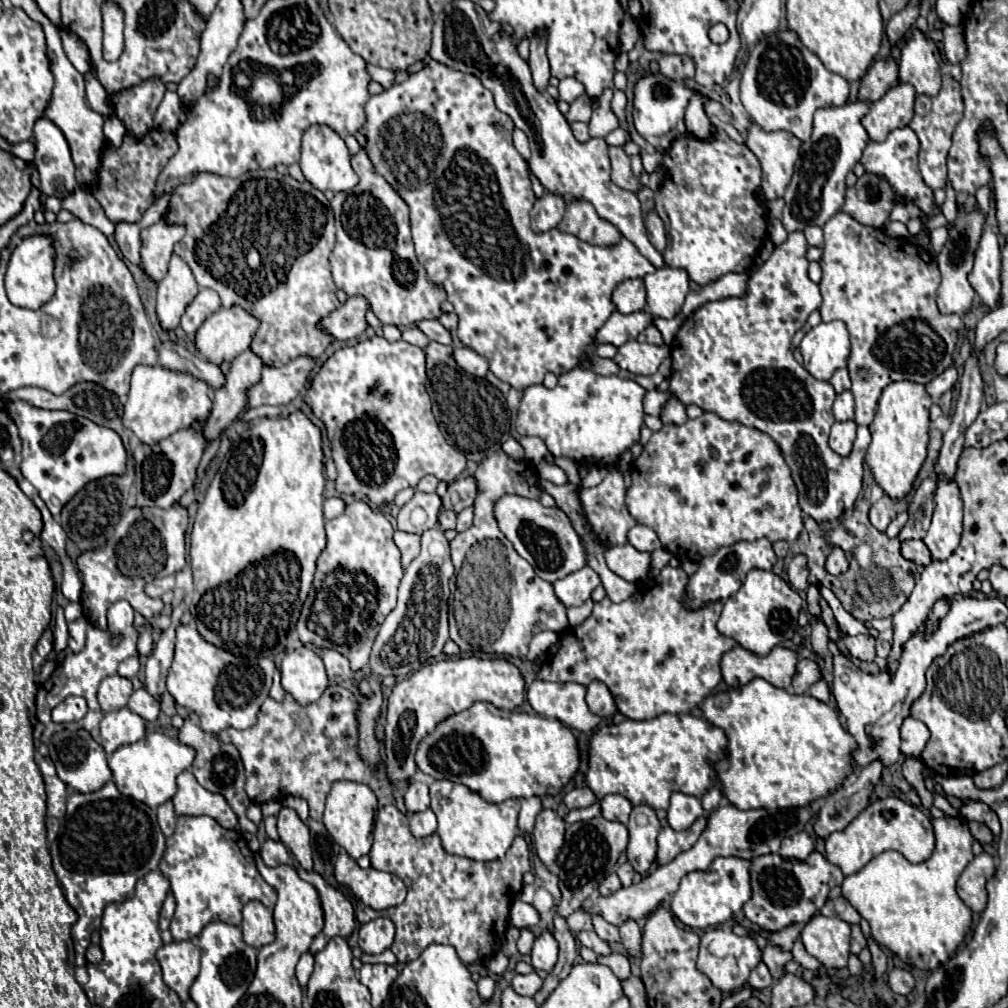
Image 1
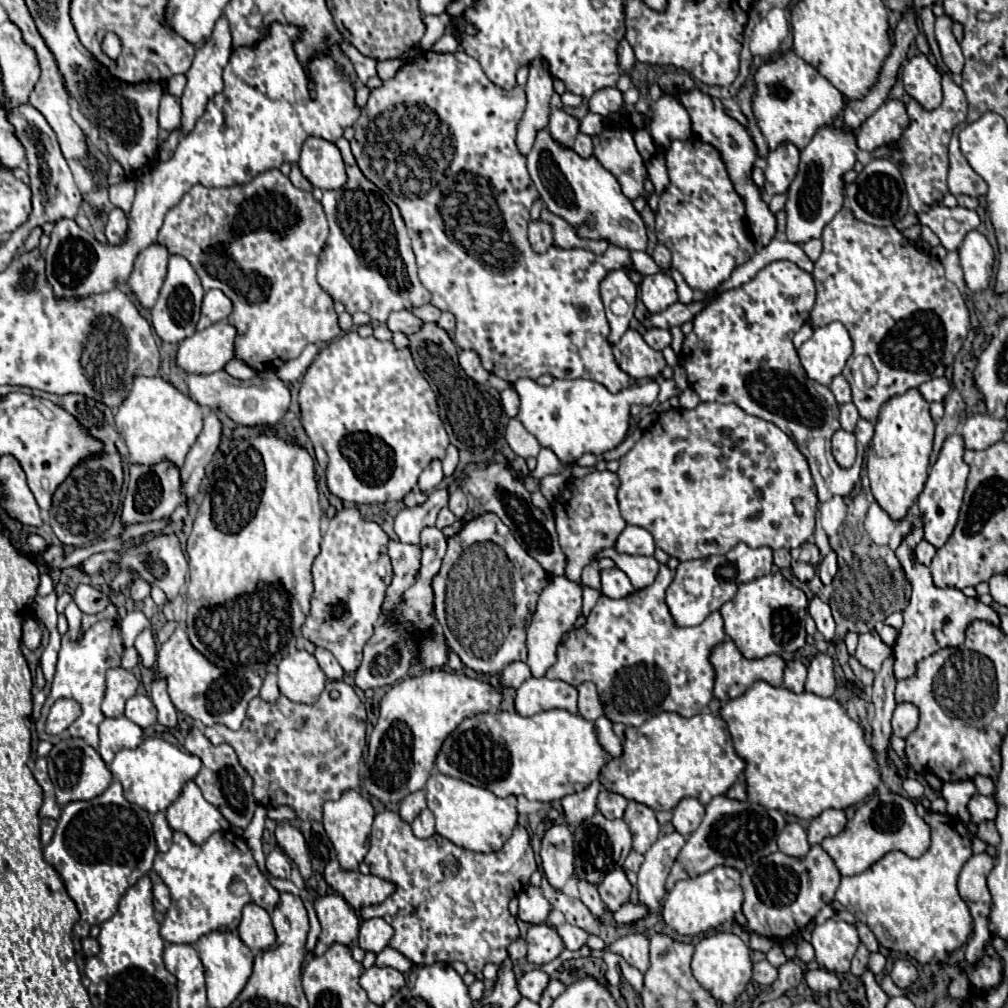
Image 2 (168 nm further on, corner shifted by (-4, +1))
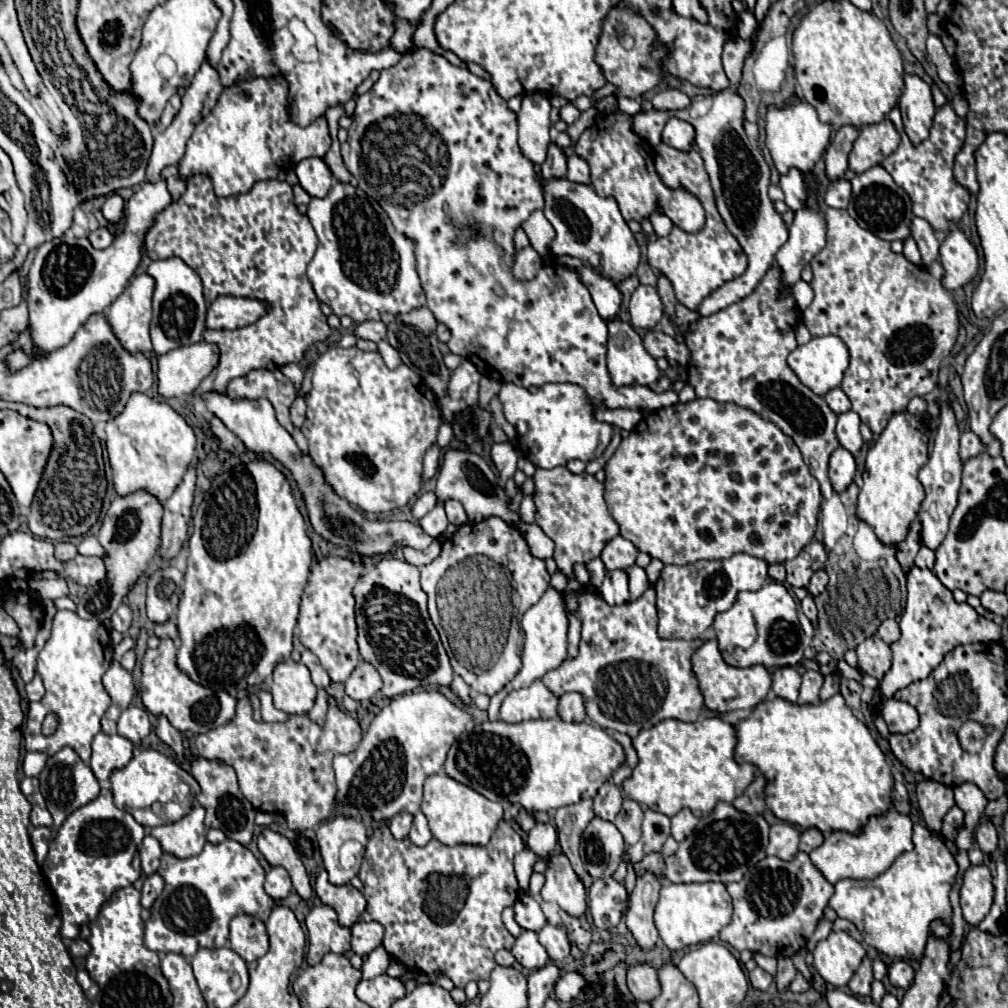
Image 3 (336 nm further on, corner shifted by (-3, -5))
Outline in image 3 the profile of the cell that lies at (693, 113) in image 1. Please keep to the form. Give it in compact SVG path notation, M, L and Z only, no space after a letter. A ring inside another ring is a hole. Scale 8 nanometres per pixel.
M729 40L723 48L723 68L725 74L731 82L731 86L719 94L713 96L713 106L711 110L701 116L701 118L691 118L689 110L641 110L639 114L635 114L631 118L631 128L633 132L643 138L645 142L649 142L651 146L657 146L661 142L661 132L665 122L671 116L677 116L685 122L689 122L695 128L695 144L701 150L701 156L705 160L705 168L709 172L711 178L711 186L715 188L715 198L717 198L717 208L727 224L727 228L731 228L731 234L739 240L743 252L749 258L749 266L745 270L743 276L723 284L721 288L717 288L715 292L711 292L699 306L697 306L697 314L703 316L711 316L735 302L739 302L741 298L749 296L757 284L761 282L761 278L765 276L765 272L769 270L769 266L773 264L775 252L787 242L787 226L783 224L781 216L775 212L773 202L767 196L767 188L769 188L769 168L765 164L765 158L761 154L761 150L757 148L757 144L751 144L749 138L745 136L743 130L743 100L741 96L735 92L737 84L741 80L741 68L743 62L747 58L747 54L751 52L751 42L747 40Z

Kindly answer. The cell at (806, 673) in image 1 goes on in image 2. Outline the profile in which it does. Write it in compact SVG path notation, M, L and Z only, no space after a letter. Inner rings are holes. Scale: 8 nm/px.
M792 660L784 668L784 688L800 694L804 692L804 682L806 682L806 666L798 660Z

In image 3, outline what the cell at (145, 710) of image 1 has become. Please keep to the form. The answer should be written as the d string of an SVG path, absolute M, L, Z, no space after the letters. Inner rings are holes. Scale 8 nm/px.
M129 706L129 708L125 708L121 712L117 728L119 728L121 736L129 738L131 742L139 742L139 740L143 740L151 732L149 712L139 708L139 706Z

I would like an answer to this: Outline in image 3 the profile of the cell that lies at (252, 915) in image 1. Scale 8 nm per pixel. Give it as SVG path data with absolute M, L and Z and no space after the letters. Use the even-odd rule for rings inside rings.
M235 916L229 924L229 940L231 948L245 960L253 962L267 954L269 950L269 936L265 924L255 916Z

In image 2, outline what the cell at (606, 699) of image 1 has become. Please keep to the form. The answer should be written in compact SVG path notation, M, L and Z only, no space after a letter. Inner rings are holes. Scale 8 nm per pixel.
M584 682L578 688L578 714L584 720L596 720L602 716L602 704L598 700L596 686L592 682Z

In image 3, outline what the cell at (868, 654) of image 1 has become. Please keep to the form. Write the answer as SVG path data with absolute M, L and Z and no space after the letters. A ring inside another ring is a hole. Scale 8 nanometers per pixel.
M877 634L865 638L857 646L857 658L859 658L859 670L881 680L885 672L891 668L891 650L883 640L879 640Z

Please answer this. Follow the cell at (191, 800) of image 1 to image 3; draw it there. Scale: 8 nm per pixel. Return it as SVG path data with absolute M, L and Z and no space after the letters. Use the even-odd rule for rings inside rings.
M193 804L187 816L173 824L153 828L151 836L155 836L163 844L165 852L171 852L179 858L197 856L207 842L207 828L203 824L203 818L205 808L201 804Z

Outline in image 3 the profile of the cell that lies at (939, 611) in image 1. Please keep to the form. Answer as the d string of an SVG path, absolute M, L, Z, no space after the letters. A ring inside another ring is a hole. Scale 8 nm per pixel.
M913 566L907 572L907 604L901 616L901 638L891 644L893 666L881 680L881 694L891 698L897 690L909 686L911 682L923 680L931 670L961 644L971 642L997 642L1001 640L1001 626L993 620L979 616L967 602L957 604L953 594L937 580L931 570L921 570Z

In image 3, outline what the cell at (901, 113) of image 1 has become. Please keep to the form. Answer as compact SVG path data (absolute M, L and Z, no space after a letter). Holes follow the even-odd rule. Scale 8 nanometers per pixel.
M889 118L877 124L863 126L849 154L849 168L861 174L873 168L875 164L881 164L881 160L889 156L897 146L899 146L899 132L895 130Z

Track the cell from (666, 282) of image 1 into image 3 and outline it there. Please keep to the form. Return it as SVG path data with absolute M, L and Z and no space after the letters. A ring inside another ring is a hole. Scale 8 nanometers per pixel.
M639 286L629 304L629 314L631 314L631 324L651 330L665 314L665 306L661 302L661 296L655 286Z

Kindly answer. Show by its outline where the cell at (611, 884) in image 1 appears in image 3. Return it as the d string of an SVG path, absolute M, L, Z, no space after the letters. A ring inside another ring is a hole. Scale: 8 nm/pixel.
M601 878L591 884L587 898L595 926L601 930L613 930L627 910L629 894L621 882Z

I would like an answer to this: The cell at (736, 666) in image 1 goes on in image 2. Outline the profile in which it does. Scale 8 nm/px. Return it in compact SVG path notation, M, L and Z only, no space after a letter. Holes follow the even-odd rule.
M726 638L724 642L716 644L712 648L712 654L710 654L710 662L712 662L712 668L716 670L716 678L714 678L714 696L720 700L720 702L728 702L728 700L734 700L738 696L742 696L754 682L758 680L764 680L772 686L780 686L782 684L782 676L784 676L784 660L776 654L768 656L768 658L760 658L760 660L748 660L740 654L740 650L734 646L734 642L730 638Z

